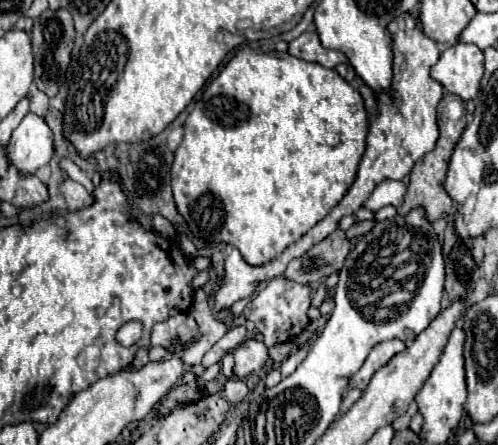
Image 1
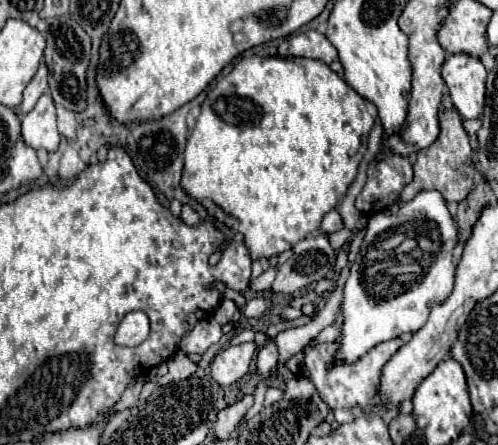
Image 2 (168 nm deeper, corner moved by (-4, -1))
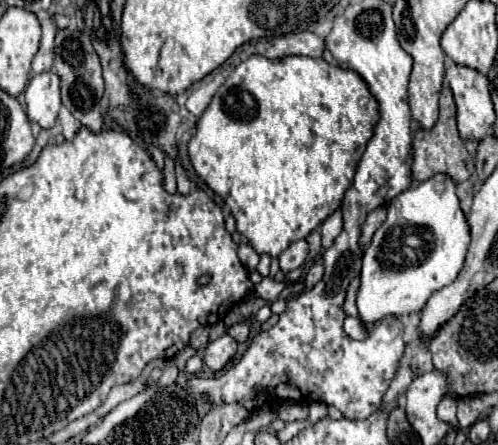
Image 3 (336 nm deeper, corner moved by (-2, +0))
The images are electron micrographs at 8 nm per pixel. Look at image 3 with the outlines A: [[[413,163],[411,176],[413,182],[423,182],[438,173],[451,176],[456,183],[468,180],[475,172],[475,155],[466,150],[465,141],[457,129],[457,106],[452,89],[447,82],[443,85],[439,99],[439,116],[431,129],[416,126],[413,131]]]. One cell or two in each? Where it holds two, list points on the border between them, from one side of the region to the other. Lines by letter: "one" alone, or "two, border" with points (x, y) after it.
A: one

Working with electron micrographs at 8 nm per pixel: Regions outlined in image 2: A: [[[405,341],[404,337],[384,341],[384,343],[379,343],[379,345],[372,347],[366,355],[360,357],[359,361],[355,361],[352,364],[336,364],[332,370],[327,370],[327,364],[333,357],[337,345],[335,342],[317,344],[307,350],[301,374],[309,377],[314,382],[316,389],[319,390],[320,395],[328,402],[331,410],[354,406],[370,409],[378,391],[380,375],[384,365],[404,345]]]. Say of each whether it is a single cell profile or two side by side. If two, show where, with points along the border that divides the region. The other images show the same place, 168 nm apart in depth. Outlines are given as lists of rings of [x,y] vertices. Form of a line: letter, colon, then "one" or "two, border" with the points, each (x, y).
A: one

